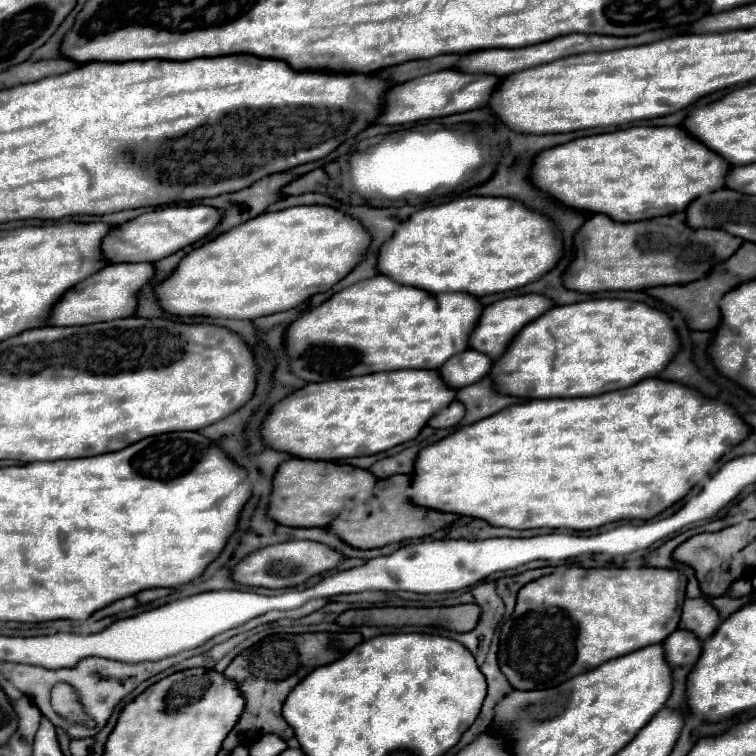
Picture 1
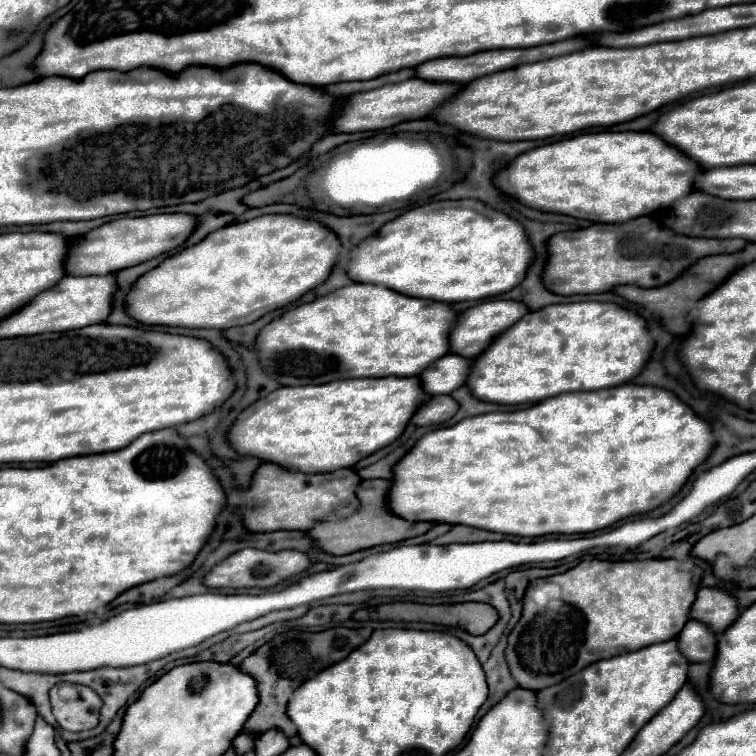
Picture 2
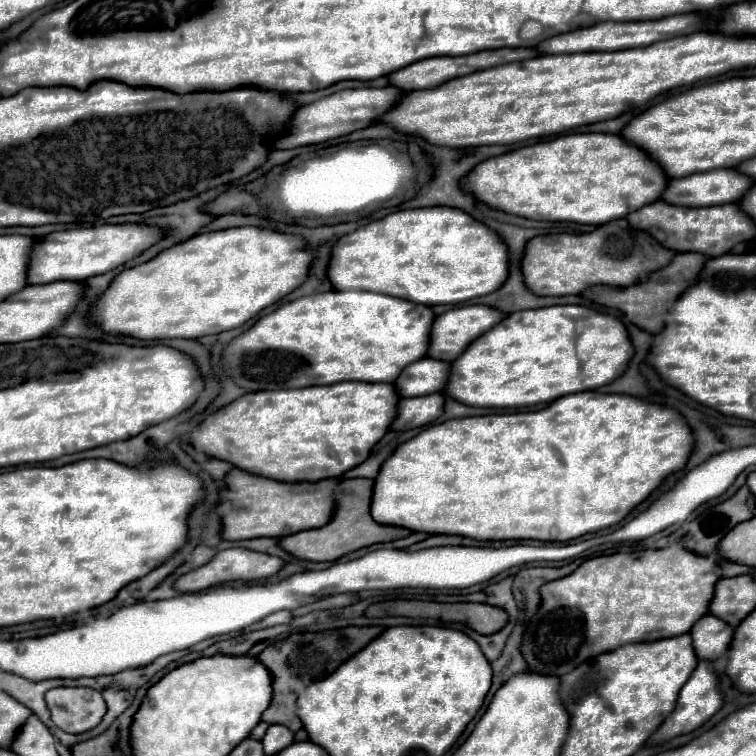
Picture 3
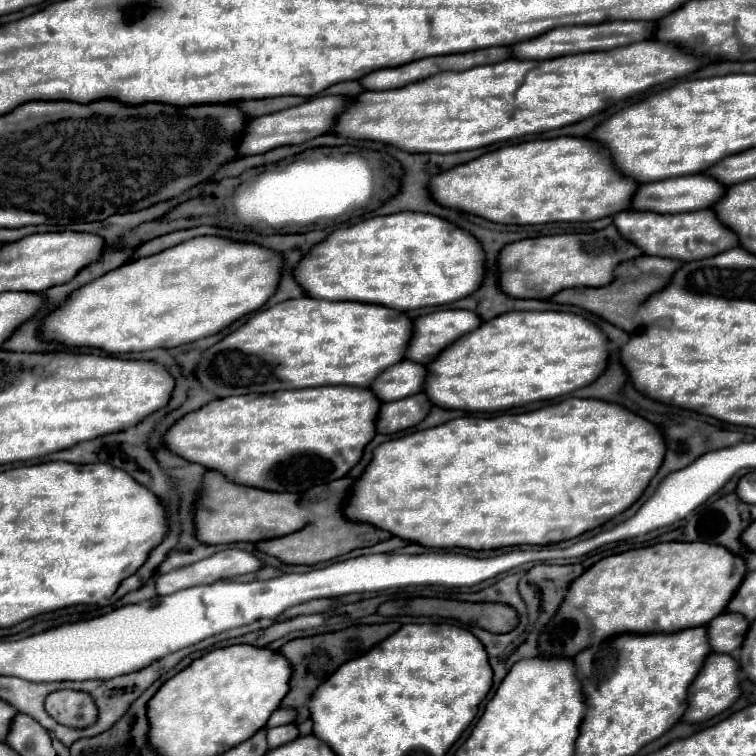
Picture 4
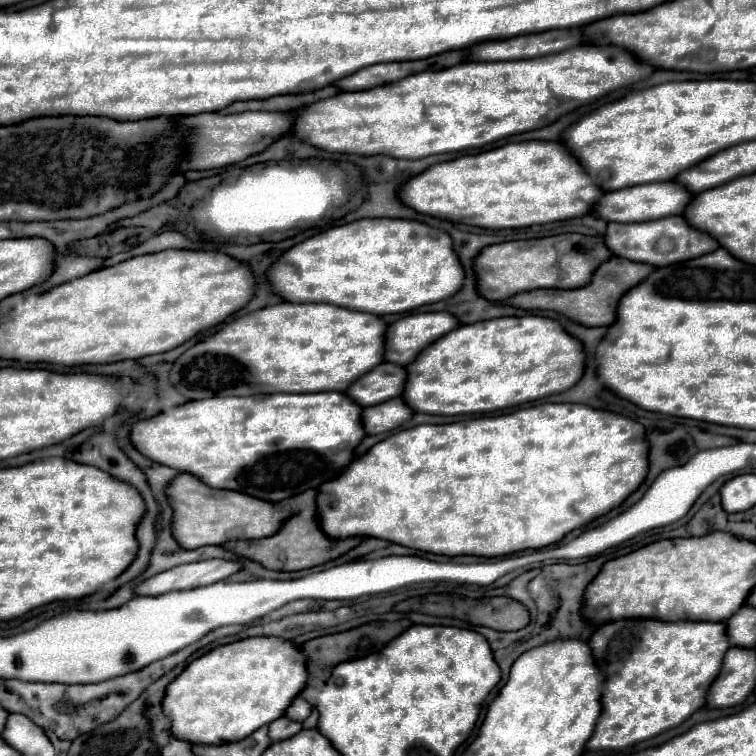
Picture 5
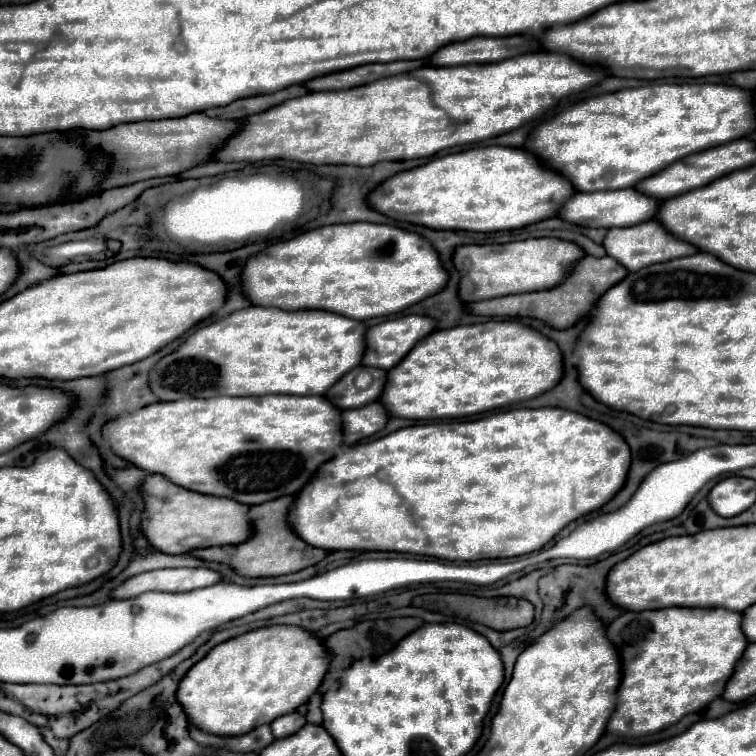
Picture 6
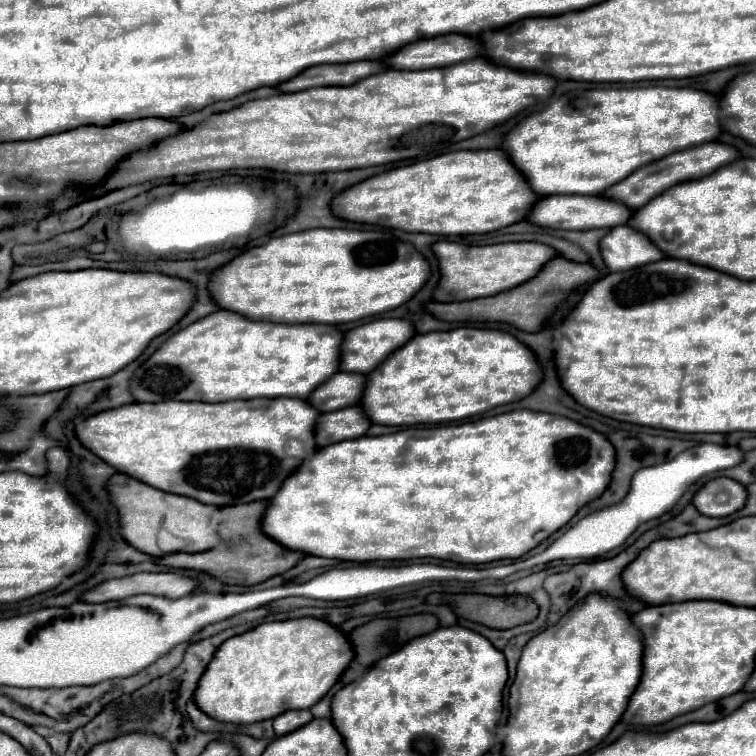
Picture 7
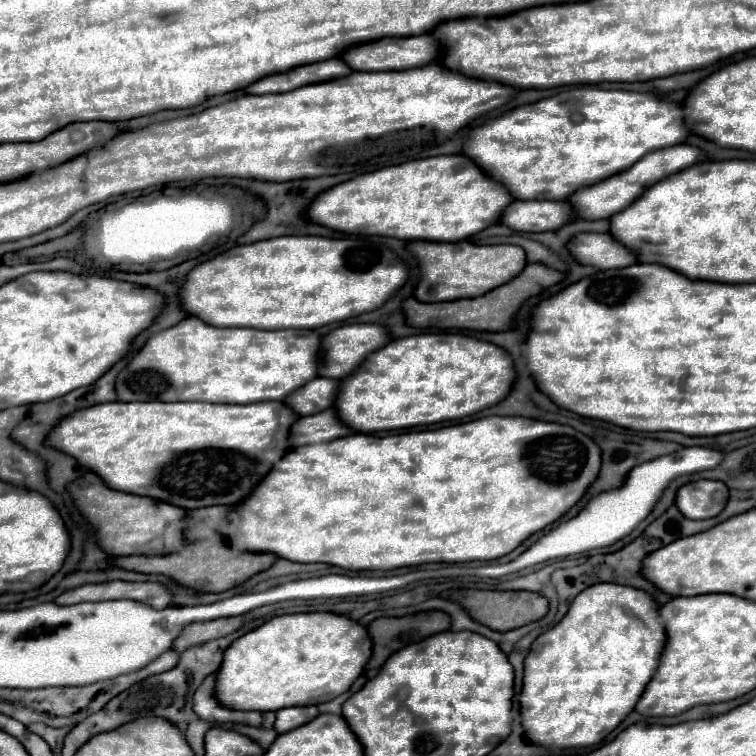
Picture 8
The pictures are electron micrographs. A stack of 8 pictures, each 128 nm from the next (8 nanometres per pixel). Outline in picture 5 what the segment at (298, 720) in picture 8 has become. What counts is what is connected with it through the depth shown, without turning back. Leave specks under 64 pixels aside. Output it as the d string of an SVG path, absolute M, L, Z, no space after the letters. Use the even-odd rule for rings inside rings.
M282 716L270 724L270 740L280 742L284 738L292 738L292 734L298 734L300 730L302 730L300 722L292 722Z

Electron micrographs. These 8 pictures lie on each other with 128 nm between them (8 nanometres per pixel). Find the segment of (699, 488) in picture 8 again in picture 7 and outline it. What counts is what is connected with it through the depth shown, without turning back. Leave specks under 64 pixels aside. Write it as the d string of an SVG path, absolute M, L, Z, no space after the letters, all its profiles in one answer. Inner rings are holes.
M714 478L698 490L692 504L704 516L730 516L746 506L748 490L732 478Z

